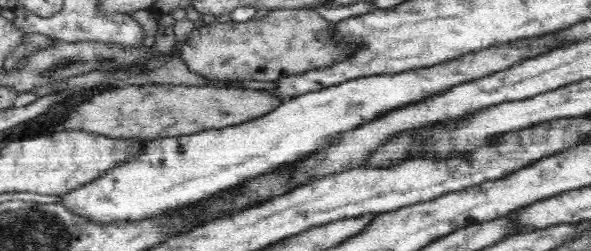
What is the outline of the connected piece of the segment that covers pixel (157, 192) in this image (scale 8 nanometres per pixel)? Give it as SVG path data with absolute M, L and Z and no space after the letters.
M557 31L504 41L442 63L389 75L356 77L328 88L316 89L284 100L268 115L236 127L154 139L146 144L140 156L118 164L84 187L60 195L58 203L76 212L76 215L100 223L157 215L170 207L200 201L286 162L294 162L304 155L326 149L339 135L396 112L396 108L410 107L458 84L496 75L496 72L506 71L524 63L524 60L536 59L562 47Z

